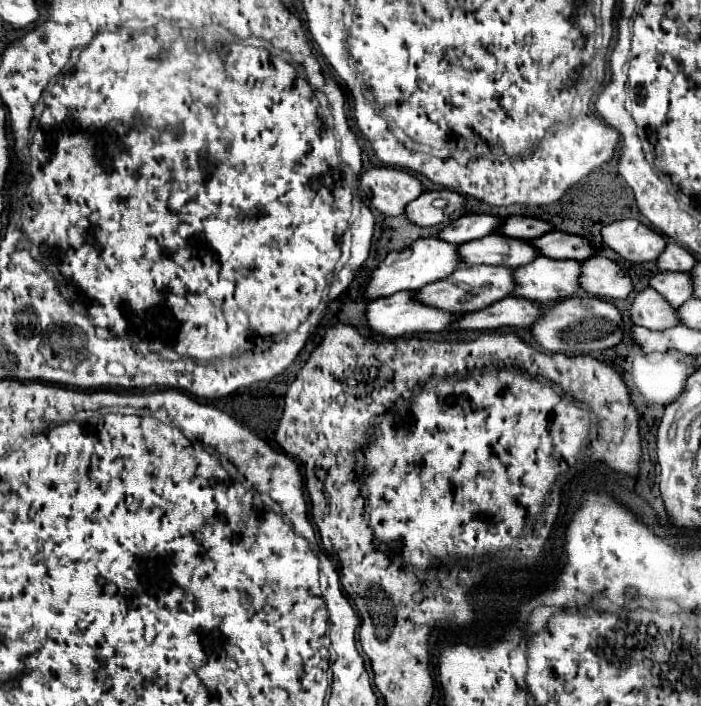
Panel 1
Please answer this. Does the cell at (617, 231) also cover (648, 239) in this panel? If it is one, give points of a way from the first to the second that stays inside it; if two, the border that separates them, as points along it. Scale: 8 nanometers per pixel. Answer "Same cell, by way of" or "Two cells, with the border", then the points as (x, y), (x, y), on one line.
Same cell, by way of (632, 236)

